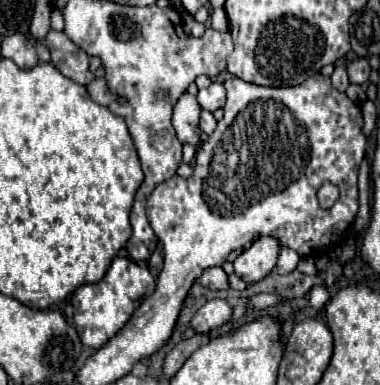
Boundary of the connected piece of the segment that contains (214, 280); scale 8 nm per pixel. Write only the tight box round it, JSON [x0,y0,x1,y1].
[200,266,230,290]

